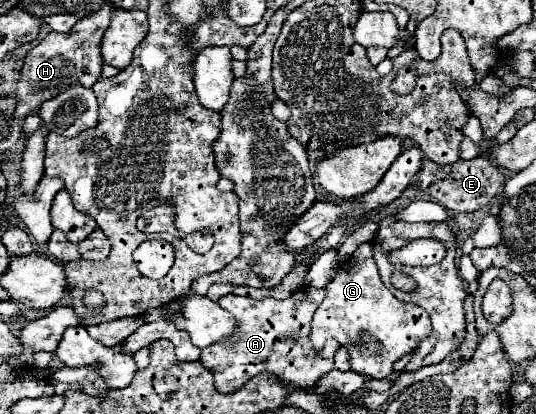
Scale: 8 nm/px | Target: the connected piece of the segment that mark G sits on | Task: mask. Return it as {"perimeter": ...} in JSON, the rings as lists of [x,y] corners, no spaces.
{"perimeter":[[[361,244],[353,252],[347,268],[349,270],[337,270],[337,276],[327,284],[327,298],[323,300],[323,304],[317,308],[317,312],[313,316],[309,340],[315,350],[321,350],[323,342],[334,338],[351,352],[351,370],[353,372],[383,380],[393,374],[393,364],[399,358],[403,358],[405,354],[409,354],[413,348],[417,348],[417,344],[431,332],[431,320],[429,320],[427,312],[423,312],[423,308],[419,308],[415,304],[399,302],[389,292],[389,288],[383,286],[379,272],[377,272],[375,258],[373,258],[373,244]]]}

